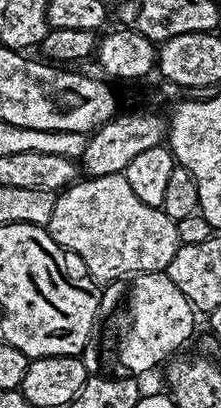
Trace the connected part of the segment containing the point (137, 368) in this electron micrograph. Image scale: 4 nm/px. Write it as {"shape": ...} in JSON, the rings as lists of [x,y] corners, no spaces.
{"shape":[[[164,271],[141,273],[131,283],[132,288],[128,291],[128,332],[120,343],[120,363],[128,370],[125,372],[140,377],[143,371],[154,370],[160,362],[171,360],[179,352],[176,350],[191,337],[198,315],[182,289],[178,289]]]}

